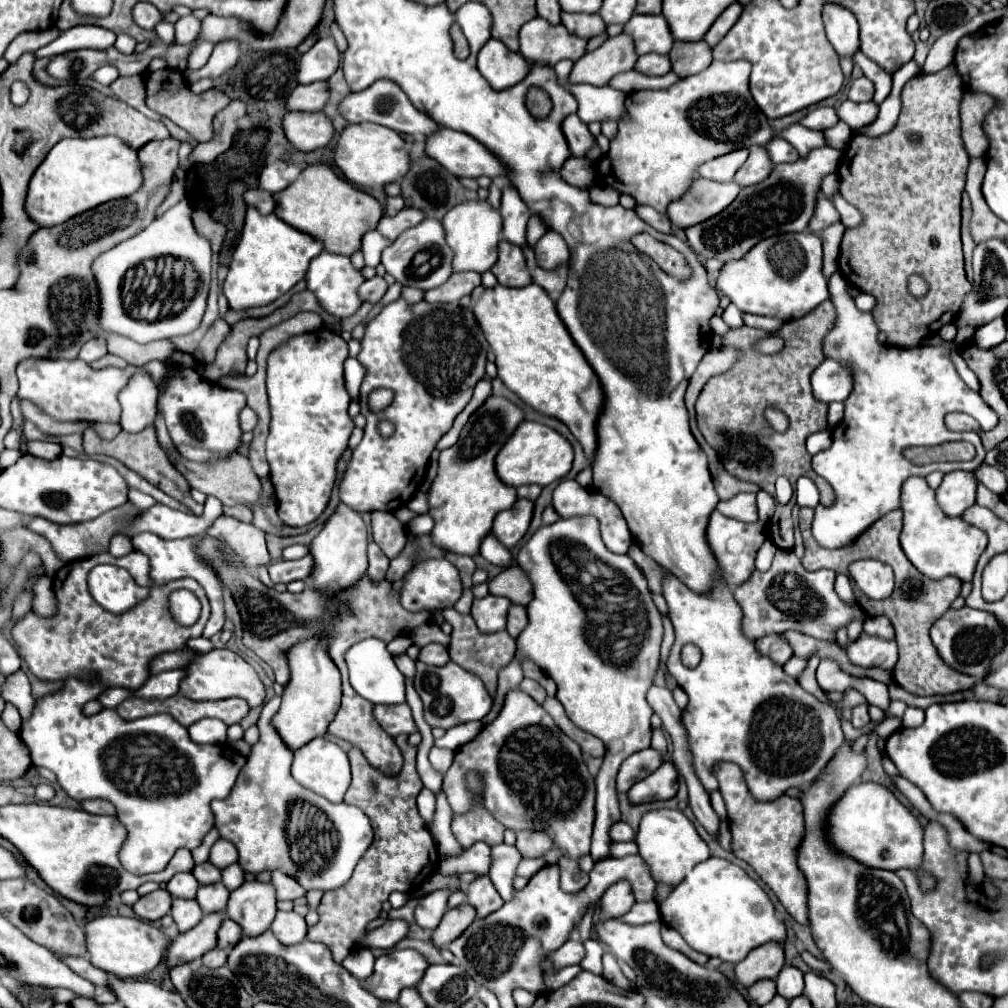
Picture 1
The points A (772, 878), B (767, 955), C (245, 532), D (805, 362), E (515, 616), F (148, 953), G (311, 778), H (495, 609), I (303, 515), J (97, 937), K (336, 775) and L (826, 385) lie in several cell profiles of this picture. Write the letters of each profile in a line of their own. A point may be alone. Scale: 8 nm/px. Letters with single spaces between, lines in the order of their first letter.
A
B
C
D
E
F J
G K
H
I
L

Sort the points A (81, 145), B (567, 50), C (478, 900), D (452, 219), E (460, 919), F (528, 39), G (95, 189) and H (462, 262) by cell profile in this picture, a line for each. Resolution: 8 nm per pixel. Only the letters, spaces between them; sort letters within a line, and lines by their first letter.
A G
B F
C
D H
E

